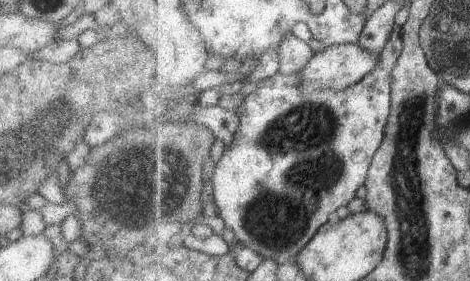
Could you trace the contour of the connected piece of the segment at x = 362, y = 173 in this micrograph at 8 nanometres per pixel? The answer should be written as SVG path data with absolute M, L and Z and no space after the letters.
M395 25L386 48L380 54L380 65L372 70L369 75L366 75L360 82L341 91L335 91L334 89L315 90L312 92L302 91L301 74L287 75L276 72L275 75L263 80L259 85L260 87L253 93L246 96L242 106L238 110L241 125L234 144L231 147L225 148L211 178L213 183L212 201L217 207L219 216L224 221L225 228L233 230L239 242L243 243L246 247L250 247L252 250L258 251L258 254L261 254L265 259L274 259L280 264L291 261L297 258L301 250L309 244L310 240L321 229L321 226L328 223L328 216L332 212L336 212L340 206L346 206L348 202L354 200L356 192L362 186L365 186L374 155L381 148L382 141L385 140L391 106L393 105L393 70L403 53L404 45L402 29L398 25Z

